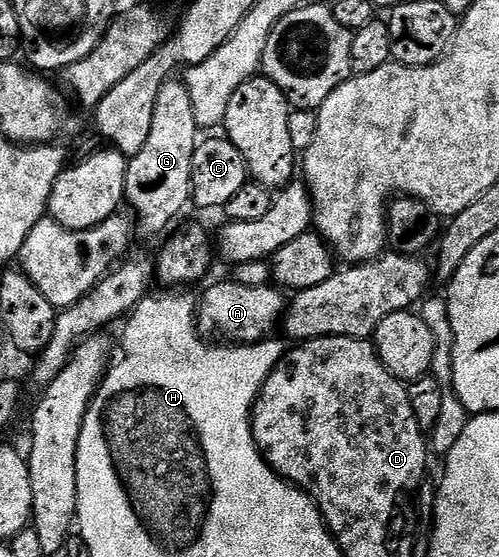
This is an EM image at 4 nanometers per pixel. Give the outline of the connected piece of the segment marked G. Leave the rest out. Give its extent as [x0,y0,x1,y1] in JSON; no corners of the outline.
[126,80,198,234]

